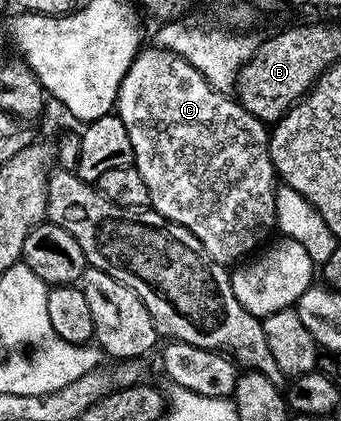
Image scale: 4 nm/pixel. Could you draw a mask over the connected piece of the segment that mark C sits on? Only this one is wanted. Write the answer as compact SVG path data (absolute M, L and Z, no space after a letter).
M162 46L154 47L140 51L119 87L117 114L125 122L125 130L129 130L129 142L133 142L133 166L149 186L154 211L185 226L218 264L234 265L277 228L277 177L271 161L268 125L249 114L238 99L218 92L188 60Z

